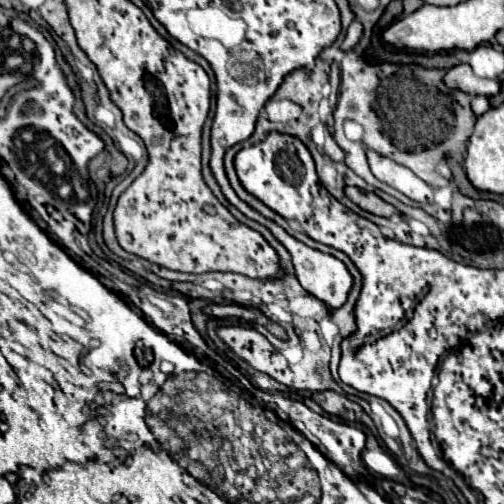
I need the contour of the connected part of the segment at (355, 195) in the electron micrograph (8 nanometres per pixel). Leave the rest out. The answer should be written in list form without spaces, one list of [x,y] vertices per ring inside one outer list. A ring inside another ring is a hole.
[[[355,186],[345,188],[345,194],[347,194],[347,198],[349,198],[353,204],[357,204],[359,208],[363,208],[365,212],[371,212],[371,214],[375,214],[375,216],[385,216],[385,218],[389,218],[389,216],[397,214],[397,210],[395,210],[391,204],[387,204],[387,202],[383,202],[379,196],[369,194],[369,192],[363,192],[363,190],[355,188]]]

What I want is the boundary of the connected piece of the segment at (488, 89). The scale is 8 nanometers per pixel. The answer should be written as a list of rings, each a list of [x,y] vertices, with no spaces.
[[[459,64],[447,70],[447,84],[451,88],[459,88],[471,96],[495,96],[501,90],[499,80],[489,80],[489,78],[479,78],[469,64]]]

